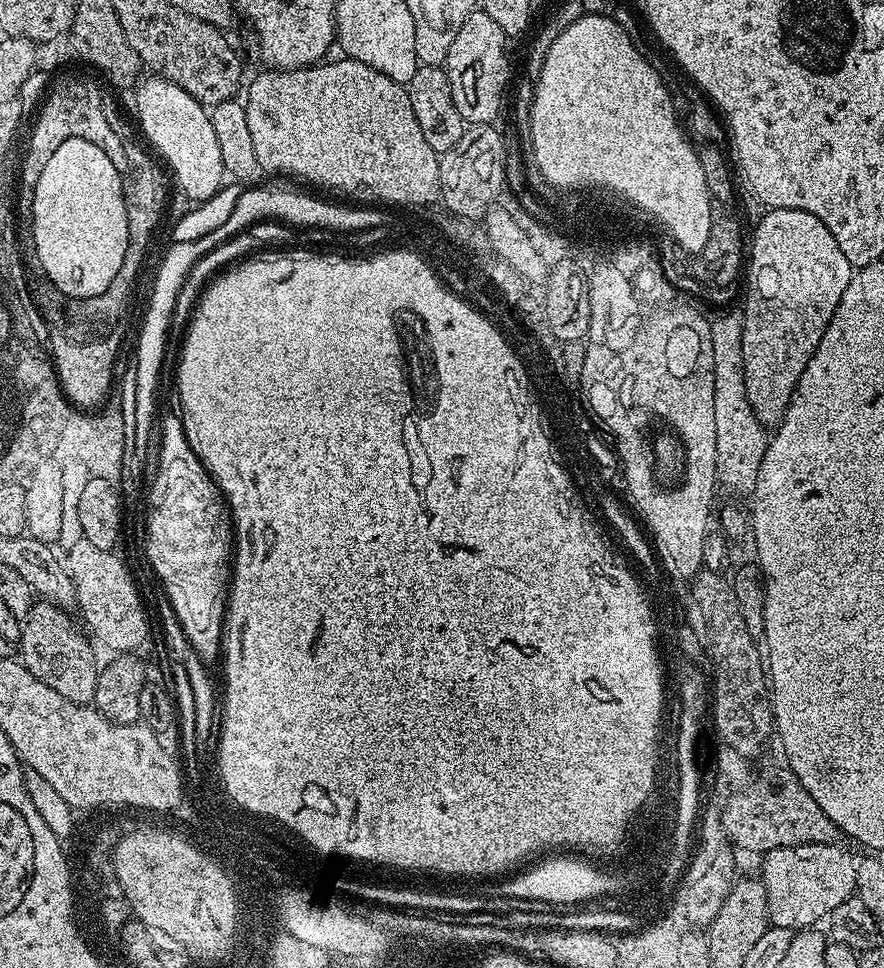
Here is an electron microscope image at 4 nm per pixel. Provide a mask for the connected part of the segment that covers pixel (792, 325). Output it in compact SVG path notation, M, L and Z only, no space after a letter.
M770 208L763 214L765 216L756 224L756 233L753 236L751 233L750 255L746 260L748 293L742 307L742 366L746 398L750 398L758 422L775 426L784 419L790 398L802 378L802 370L806 370L810 358L818 350L818 342L822 342L822 334L826 334L826 326L830 326L830 318L834 318L834 310L838 310L838 302L842 302L842 294L846 294L846 286L850 286L854 269L846 262L842 246L834 242L834 234L830 234L814 214L789 208Z

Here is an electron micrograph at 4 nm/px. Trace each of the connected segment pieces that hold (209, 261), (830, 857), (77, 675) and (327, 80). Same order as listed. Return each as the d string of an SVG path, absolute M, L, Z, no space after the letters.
M261 222L241 232L244 240L239 240L237 236L233 236L232 239L227 240L224 244L220 244L216 247L210 254L203 256L202 259L192 267L190 274L184 279L184 284L180 287L180 293L178 294L176 305L172 311L172 321L168 327L168 337L166 338L166 346L164 347L164 353L162 354L162 366L160 367L158 380L155 382L157 389L163 390L163 388L170 387L171 384L173 387L174 381L177 379L178 369L180 367L180 354L184 347L184 338L188 331L189 323L194 315L198 297L201 295L205 285L207 285L225 266L231 265L233 262L247 257L249 253L251 253L248 252L251 248L260 248L263 244L276 244L279 240L286 239L288 236L287 231L289 231L289 229L285 227L283 223Z
M839 843L834 844L806 844L786 846L784 849L772 849L763 853L764 873L762 879L766 898L768 899L769 921L777 928L790 928L793 930L808 930L823 921L846 898L855 893L855 870L857 861L852 858L846 849Z
M33 603L22 620L24 629L18 645L18 656L26 670L30 670L34 678L38 678L38 682L46 682L50 690L56 690L70 702L88 706L96 699L100 677L98 664L96 666L97 649L86 635L85 629L79 623L76 625L68 616L71 615L56 604Z
M339 59L306 68L264 70L261 76L253 78L248 88L248 100L243 101L243 106L261 169L265 173L281 172L280 176L284 178L321 184L345 198L348 195L348 164L350 160L356 160L362 197L428 200L432 192L440 192L440 156L430 142L426 142L422 126L418 126L418 118L414 118L407 87L362 62Z

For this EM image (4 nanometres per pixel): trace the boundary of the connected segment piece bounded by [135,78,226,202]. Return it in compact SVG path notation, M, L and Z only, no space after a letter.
M141 79L135 89L136 116L140 119L139 131L152 136L155 140L153 146L160 145L165 155L172 160L168 170L170 176L176 179L176 188L192 202L208 200L219 191L226 180L222 154L218 150L218 138L214 138L209 109L199 104L190 94L186 94L182 86L169 80L151 79Z

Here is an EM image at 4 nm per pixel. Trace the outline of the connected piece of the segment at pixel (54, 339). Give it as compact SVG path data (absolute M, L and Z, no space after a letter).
M54 322L48 324L50 359L56 371L59 389L67 397L69 403L77 408L95 409L95 404L103 405L109 399L107 396L112 388L112 375L116 372L116 355L120 352L119 335L121 333L113 330L107 336L98 336L87 342L81 342L69 335L67 331L64 332L60 332L59 326Z

